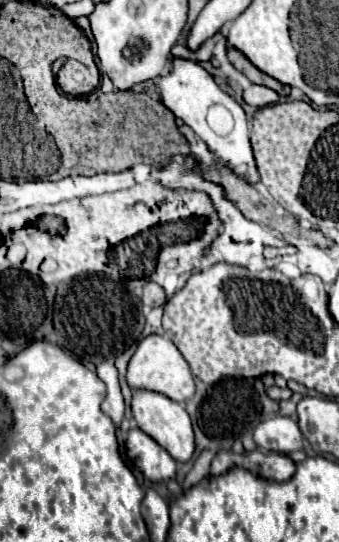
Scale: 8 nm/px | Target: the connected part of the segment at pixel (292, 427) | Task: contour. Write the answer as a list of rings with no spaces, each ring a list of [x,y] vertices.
[[[272,417],[260,423],[254,431],[254,441],[268,451],[298,451],[302,449],[302,433],[290,417]]]

